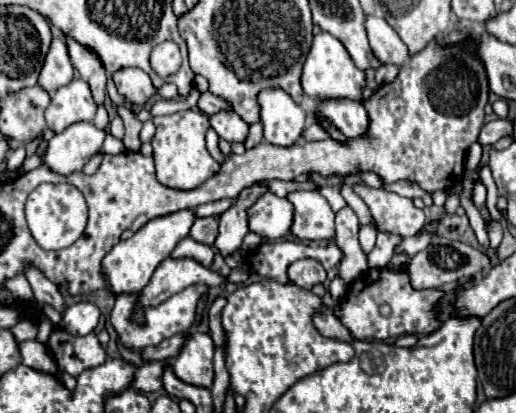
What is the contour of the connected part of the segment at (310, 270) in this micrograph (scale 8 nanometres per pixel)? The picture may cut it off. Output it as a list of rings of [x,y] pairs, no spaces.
[[[298,260],[288,268],[288,276],[300,288],[312,290],[312,286],[326,280],[326,270],[316,260]]]

